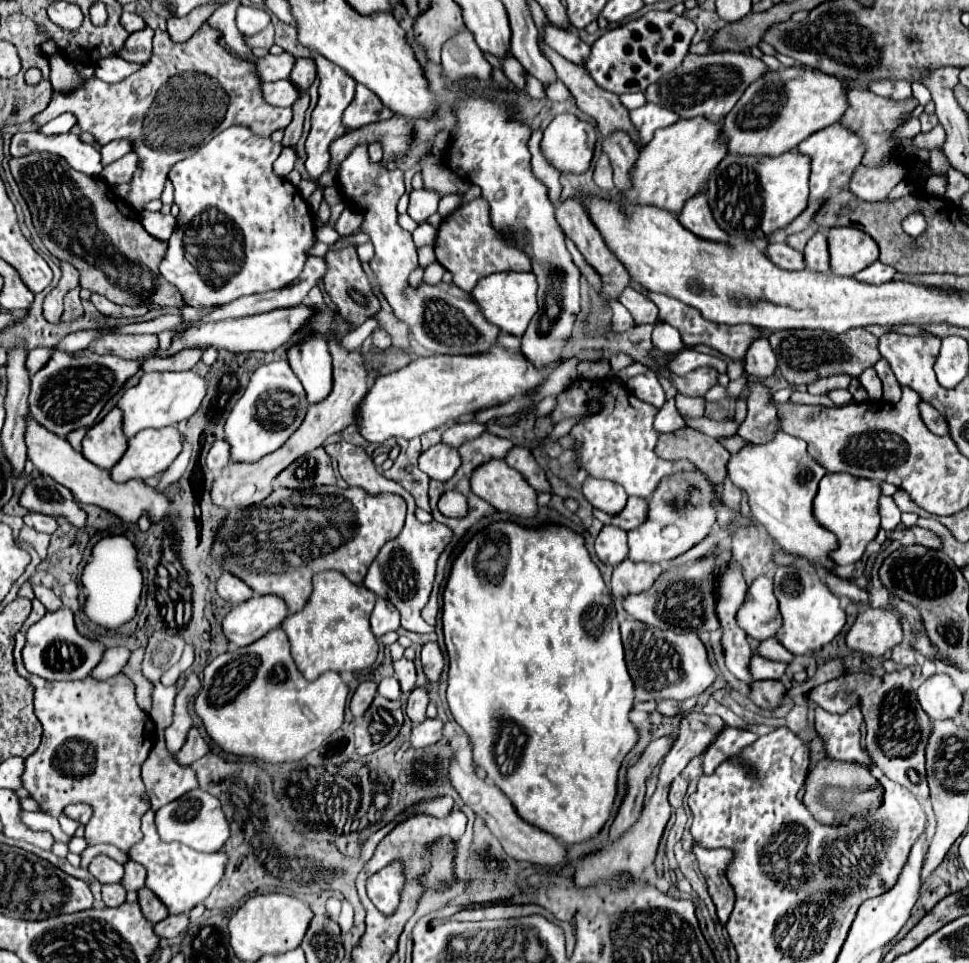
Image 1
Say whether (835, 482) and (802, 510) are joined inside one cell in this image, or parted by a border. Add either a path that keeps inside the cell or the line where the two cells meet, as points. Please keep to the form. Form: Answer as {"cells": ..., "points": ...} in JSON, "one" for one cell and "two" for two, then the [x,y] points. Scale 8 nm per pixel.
{"cells":"two","points":[[827,472],[820,481],[819,489],[813,502],[813,508],[814,515],[820,522],[820,525],[835,535]]}

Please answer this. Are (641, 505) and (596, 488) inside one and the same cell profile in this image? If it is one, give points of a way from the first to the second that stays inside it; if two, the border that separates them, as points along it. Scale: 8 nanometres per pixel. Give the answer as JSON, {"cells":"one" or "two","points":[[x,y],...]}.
{"cells":"two","points":[[592,508],[602,510],[606,513],[616,514],[622,512],[622,509],[626,506],[629,496]]}

